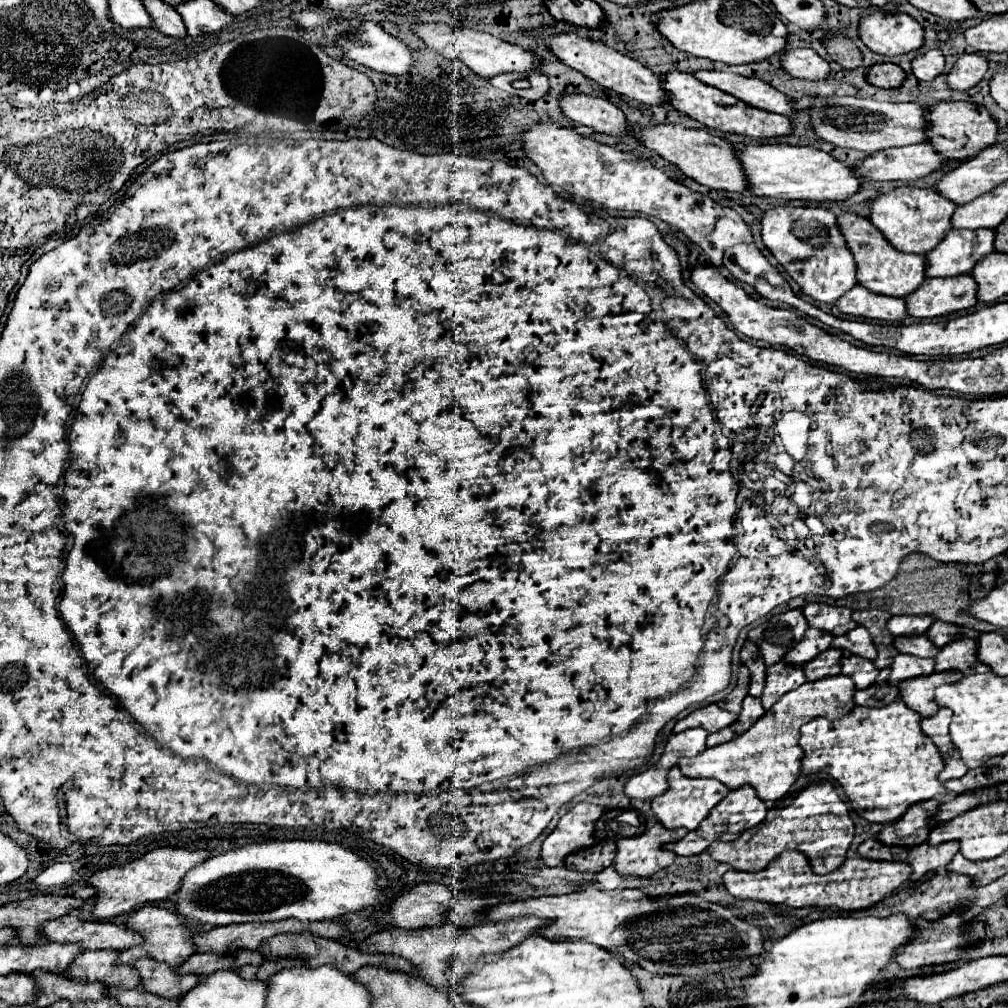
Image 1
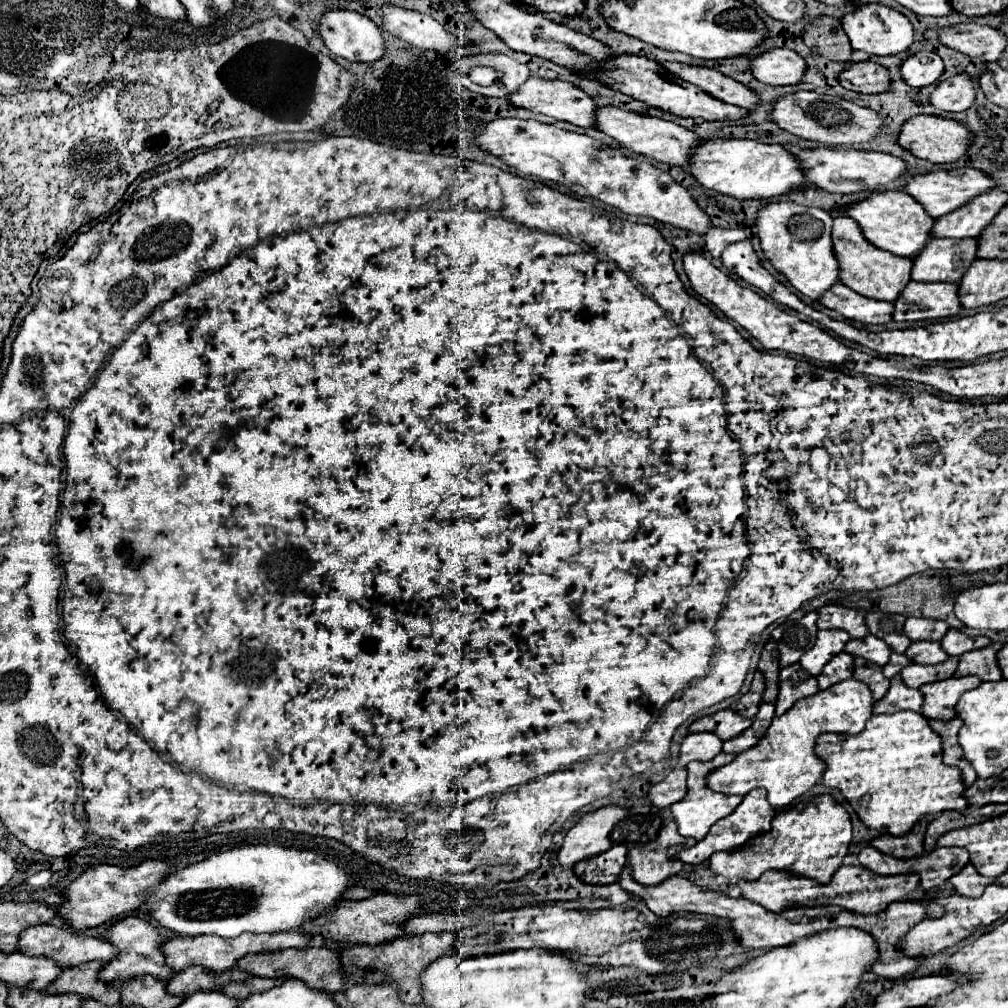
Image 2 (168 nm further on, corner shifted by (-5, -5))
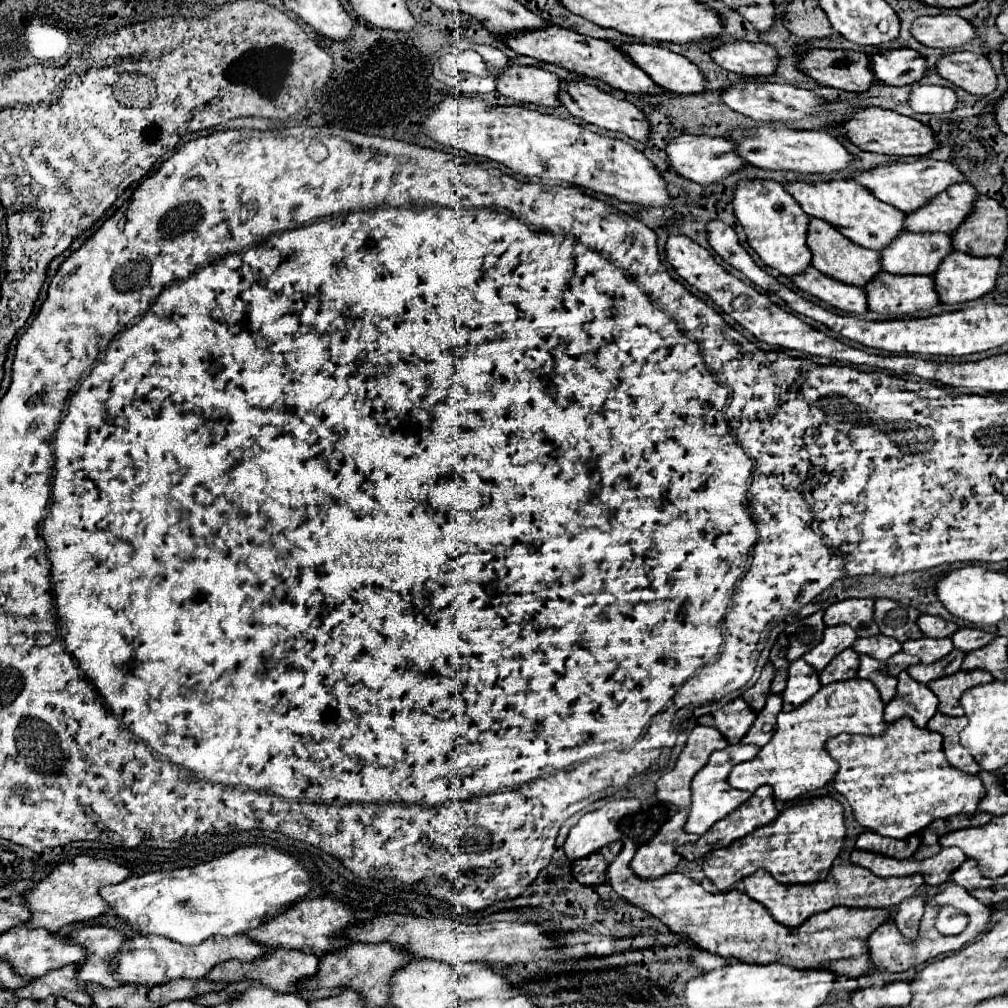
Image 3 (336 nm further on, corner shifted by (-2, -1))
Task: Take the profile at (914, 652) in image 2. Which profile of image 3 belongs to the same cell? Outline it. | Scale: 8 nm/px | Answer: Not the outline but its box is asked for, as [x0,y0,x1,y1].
[902,638,954,664]

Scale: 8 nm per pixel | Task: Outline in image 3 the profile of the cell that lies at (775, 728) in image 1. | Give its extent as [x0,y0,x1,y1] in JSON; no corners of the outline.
[730,678,888,802]

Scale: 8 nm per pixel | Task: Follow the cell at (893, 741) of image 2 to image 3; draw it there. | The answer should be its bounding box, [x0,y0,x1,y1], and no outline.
[826,720,986,840]

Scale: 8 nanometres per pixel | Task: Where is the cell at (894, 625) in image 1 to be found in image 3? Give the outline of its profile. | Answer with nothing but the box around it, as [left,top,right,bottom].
[918,614,958,638]

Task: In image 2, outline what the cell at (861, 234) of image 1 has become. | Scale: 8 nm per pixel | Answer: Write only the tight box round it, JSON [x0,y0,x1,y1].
[833,216,913,302]

